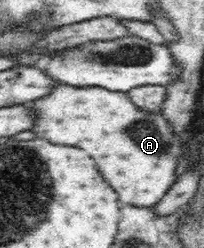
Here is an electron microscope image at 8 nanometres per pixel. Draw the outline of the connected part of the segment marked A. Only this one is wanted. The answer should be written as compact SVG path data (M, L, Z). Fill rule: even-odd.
M59 83L47 95L28 105L32 123L37 123L29 130L35 131L36 135L45 137L51 143L85 149L97 161L99 171L107 179L107 183L117 191L121 205L155 207L174 184L175 173L177 173L177 153L181 153L177 145L182 144L179 143L177 135L171 131L169 123L166 123L165 116L137 107L126 92L104 88L73 88Z

